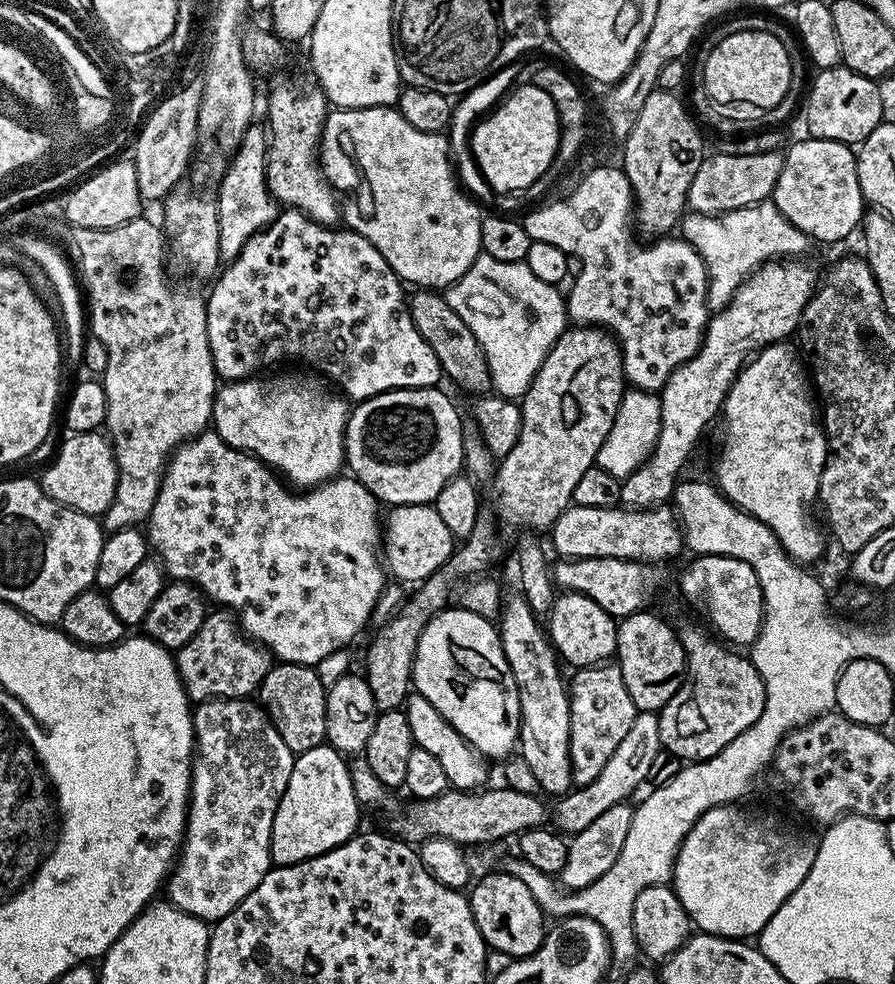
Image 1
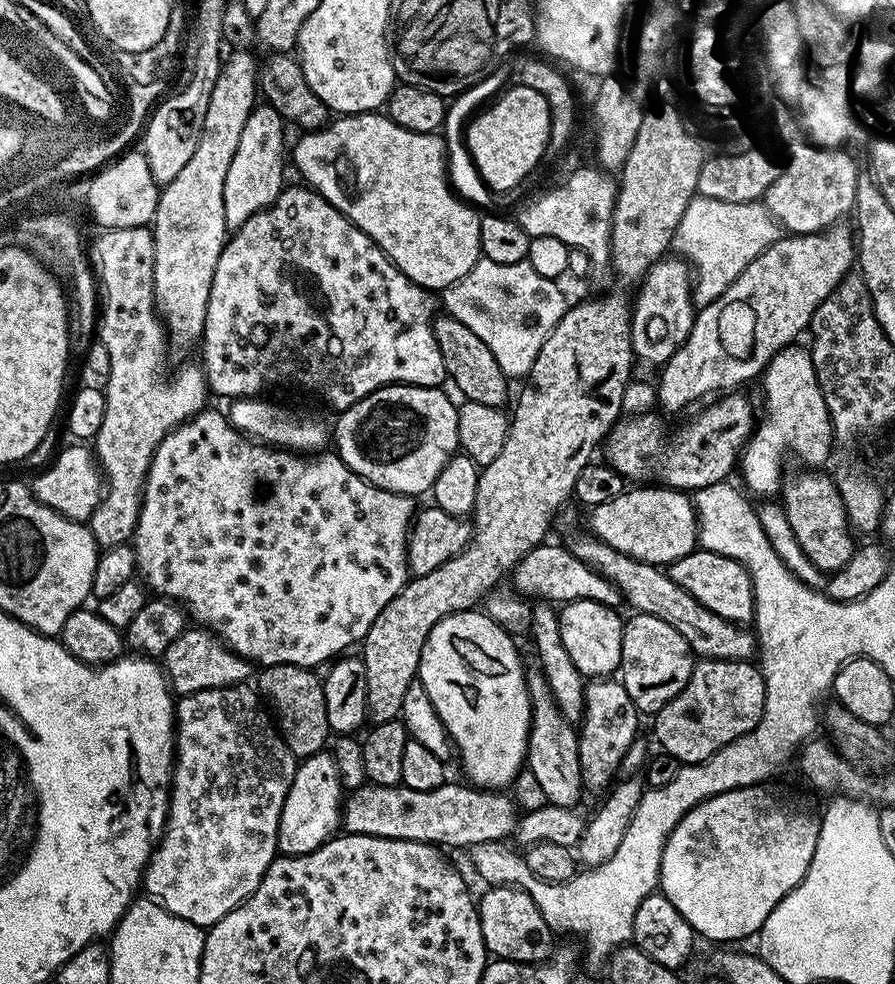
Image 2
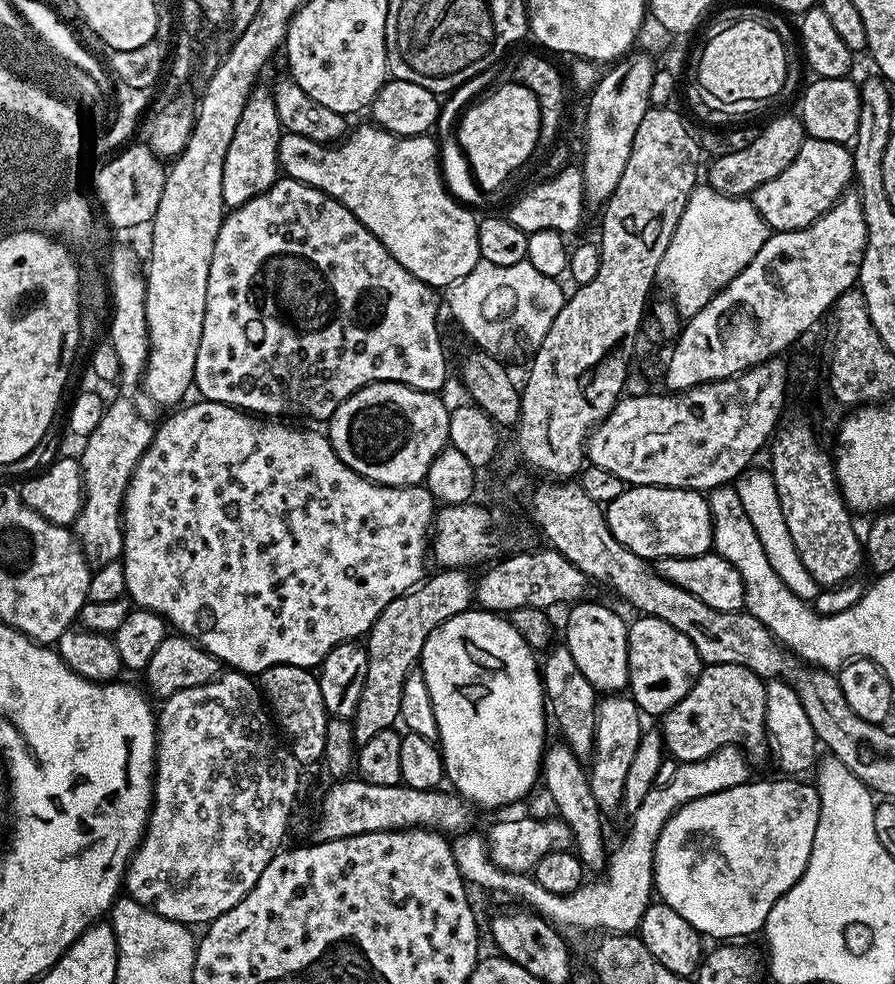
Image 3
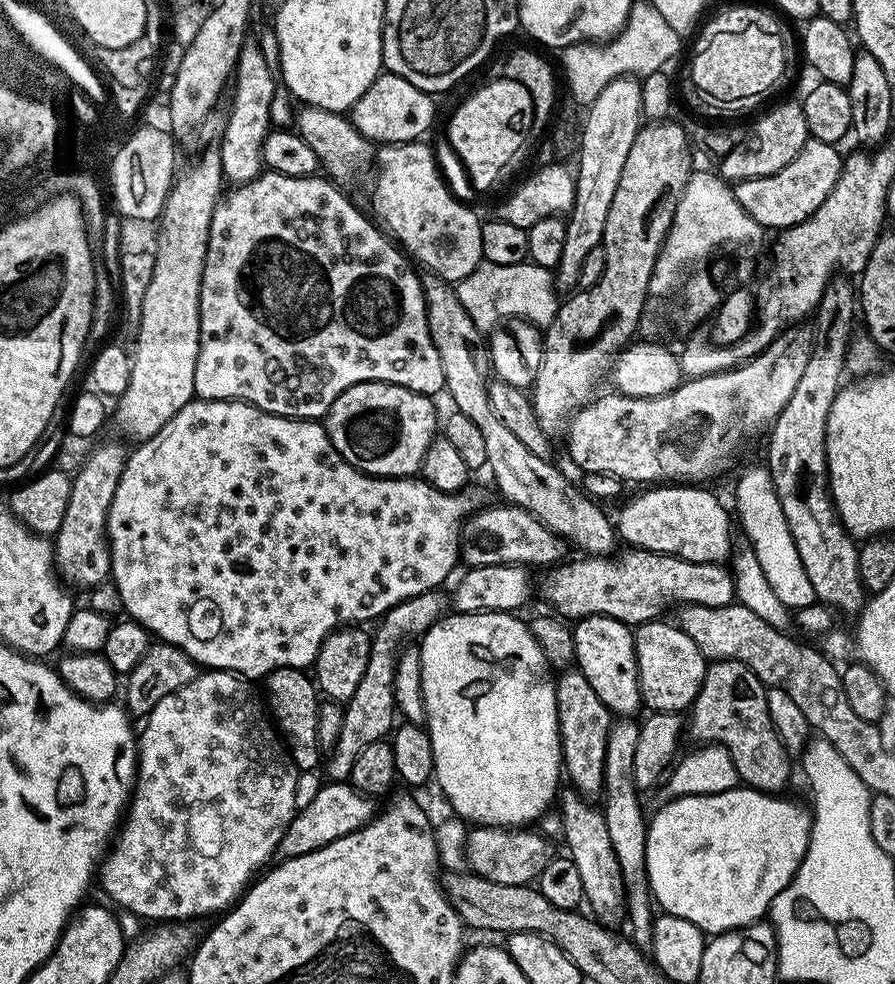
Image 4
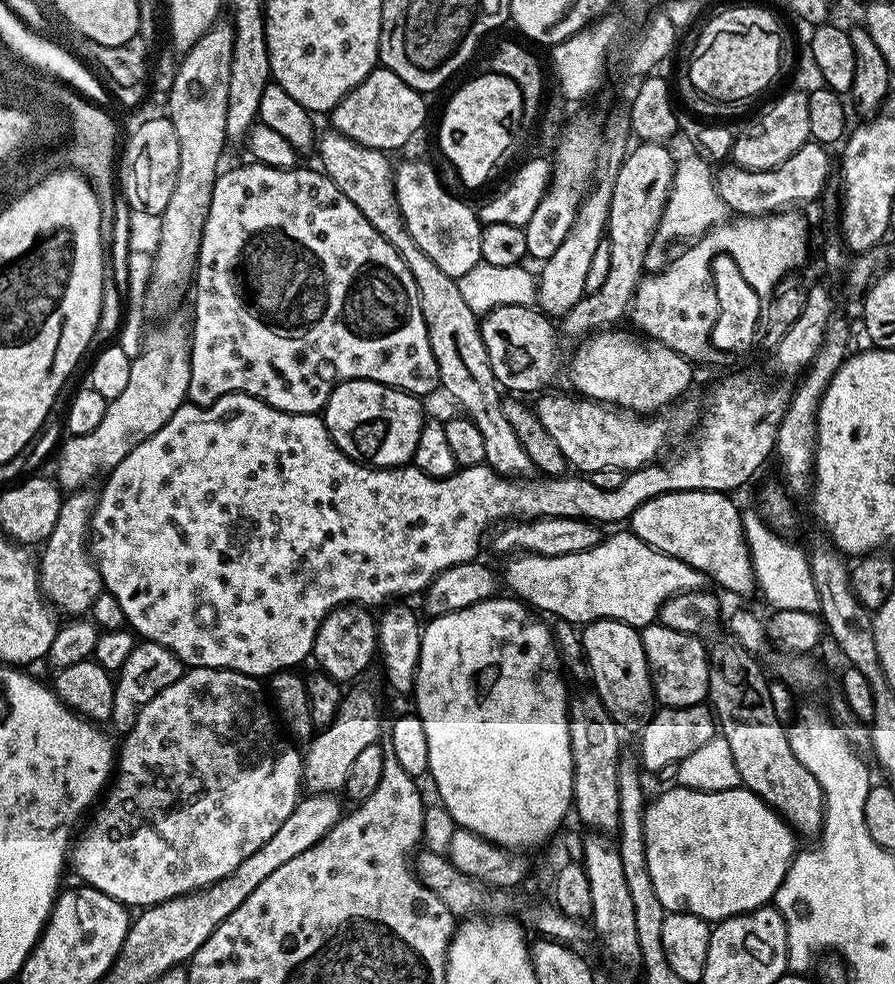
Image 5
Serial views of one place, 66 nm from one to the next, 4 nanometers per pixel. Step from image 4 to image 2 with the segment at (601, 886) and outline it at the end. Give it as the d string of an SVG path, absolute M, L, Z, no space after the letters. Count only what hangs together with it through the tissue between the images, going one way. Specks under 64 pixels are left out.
M539 667L527 669L528 693L532 703L532 729L528 735L527 771L532 771L536 784L540 787L543 799L554 806L576 808L580 795L586 789L582 782L582 766L578 762L578 742L580 737L573 721L568 720L558 710L554 698L550 694L550 686Z

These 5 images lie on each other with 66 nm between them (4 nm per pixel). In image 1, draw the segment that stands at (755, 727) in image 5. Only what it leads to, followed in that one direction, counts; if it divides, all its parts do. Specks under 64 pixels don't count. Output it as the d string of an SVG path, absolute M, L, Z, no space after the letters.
M692 624L679 625L678 635L684 647L686 671L678 694L674 694L674 698L670 698L670 702L666 702L666 706L658 713L660 747L669 751L670 754L676 755L680 761L695 762L718 754L718 750L722 750L722 746L726 746L726 742L734 742L734 738L738 738L738 734L742 734L742 730L746 730L750 726L754 726L754 722L758 722L758 714L762 714L762 710L766 706L766 690L758 670L747 655L739 656L736 653L739 651L725 646L719 639L711 640L702 629L695 628Z

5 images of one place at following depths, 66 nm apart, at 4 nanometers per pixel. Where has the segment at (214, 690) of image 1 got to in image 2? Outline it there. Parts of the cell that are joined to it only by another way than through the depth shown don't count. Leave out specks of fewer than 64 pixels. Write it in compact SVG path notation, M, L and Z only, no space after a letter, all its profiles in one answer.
M199 626L185 627L182 634L178 634L178 638L174 638L174 642L170 642L170 646L166 646L162 657L162 667L165 677L168 681L169 689L177 697L189 696L198 690L210 690L211 688L229 688L235 684L243 684L253 675L254 668L244 657L239 656L232 651L215 632L209 632Z

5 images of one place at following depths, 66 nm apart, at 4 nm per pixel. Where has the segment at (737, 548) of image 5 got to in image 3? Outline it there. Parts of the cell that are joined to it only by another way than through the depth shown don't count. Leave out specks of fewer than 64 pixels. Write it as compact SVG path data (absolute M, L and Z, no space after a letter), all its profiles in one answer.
M641 484L628 486L606 505L606 515L610 534L643 560L655 562L666 556L706 556L713 551L712 515L703 492Z

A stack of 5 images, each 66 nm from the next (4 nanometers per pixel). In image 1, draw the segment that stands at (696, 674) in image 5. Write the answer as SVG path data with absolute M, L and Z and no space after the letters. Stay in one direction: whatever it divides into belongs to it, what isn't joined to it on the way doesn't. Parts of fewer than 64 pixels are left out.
M641 610L623 617L616 625L615 659L622 670L622 682L630 690L637 712L659 713L678 694L686 671L684 647L677 629L671 628L652 610Z

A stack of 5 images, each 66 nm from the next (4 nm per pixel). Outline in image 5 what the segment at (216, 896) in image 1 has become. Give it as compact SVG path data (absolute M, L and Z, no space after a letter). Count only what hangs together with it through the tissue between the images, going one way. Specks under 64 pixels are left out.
M188 668L184 675L178 678L178 682L174 682L174 686L166 686L166 690L150 698L150 702L140 708L136 713L134 726L123 737L124 745L121 748L119 745L114 779L95 809L96 817L94 812L91 819L83 825L78 839L70 849L71 871L73 868L84 879L81 881L87 887L97 888L119 904L131 906L133 909L136 907L136 910L153 908L156 904L217 884L219 880L238 870L238 866L242 866L242 862L246 862L246 858L250 858L250 854L254 854L258 846L270 842L270 837L277 832L278 826L282 826L282 822L286 822L286 818L290 818L290 810L294 810L296 801L301 799L302 752L299 747L295 748L296 744L291 739L283 740L280 737L281 729L276 729L277 721L270 708L268 713L268 708L264 705L260 684L261 681L257 677L232 672L228 668Z

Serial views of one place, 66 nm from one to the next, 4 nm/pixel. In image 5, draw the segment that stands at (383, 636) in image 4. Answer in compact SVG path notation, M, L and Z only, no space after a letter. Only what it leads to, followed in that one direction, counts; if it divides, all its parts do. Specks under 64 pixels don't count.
M352 688L340 697L338 714L334 714L334 722L319 729L307 741L302 752L302 784L309 793L329 794L343 793L346 777L356 761L357 755L366 746L377 743L380 736L380 700L368 688Z

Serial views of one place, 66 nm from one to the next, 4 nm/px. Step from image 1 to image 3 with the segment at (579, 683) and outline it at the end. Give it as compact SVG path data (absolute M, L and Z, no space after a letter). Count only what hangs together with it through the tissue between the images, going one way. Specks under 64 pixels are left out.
M608 694L596 705L594 750L587 773L594 802L598 802L601 813L609 814L608 812L614 811L616 807L619 809L624 803L622 790L626 786L626 774L634 762L638 742L646 730L645 725L640 725L640 720L642 721L642 713L631 695Z

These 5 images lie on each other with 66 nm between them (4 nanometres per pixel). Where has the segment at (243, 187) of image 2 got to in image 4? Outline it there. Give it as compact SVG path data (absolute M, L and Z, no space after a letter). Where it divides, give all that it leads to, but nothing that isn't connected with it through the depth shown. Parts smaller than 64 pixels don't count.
M252 42L245 43L244 49L236 60L234 71L234 88L232 106L228 110L228 122L224 126L224 134L218 143L220 161L225 181L229 185L249 184L255 176L259 176L264 163L264 143L273 127L270 116L270 102L278 92L278 76L268 65L264 52Z

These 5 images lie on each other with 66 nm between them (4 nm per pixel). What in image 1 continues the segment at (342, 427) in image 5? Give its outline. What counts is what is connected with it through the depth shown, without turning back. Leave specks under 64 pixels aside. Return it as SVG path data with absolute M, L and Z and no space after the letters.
M439 387L434 388L395 388L393 392L383 392L371 396L368 400L361 400L348 413L348 425L344 427L344 459L351 475L364 483L377 500L388 506L398 504L432 504L442 494L442 486L450 482L455 476L461 475L464 466L464 430L465 425L460 424L460 412L452 405L452 400L446 393L440 392Z

